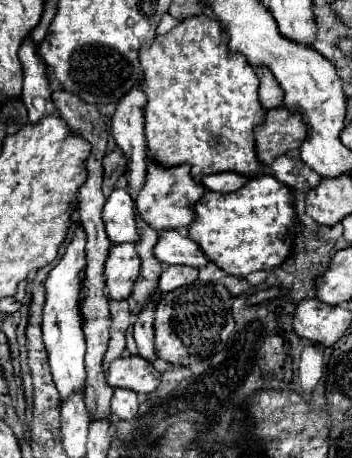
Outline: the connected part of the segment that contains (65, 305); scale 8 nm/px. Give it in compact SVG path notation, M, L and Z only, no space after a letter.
M79 226L75 232L73 242L67 246L65 256L59 264L49 272L45 280L47 302L43 308L43 340L49 354L49 364L53 372L55 386L65 400L75 390L83 390L85 384L85 336L81 330L81 316L79 316L79 294L81 294L81 270L85 268L85 232Z

